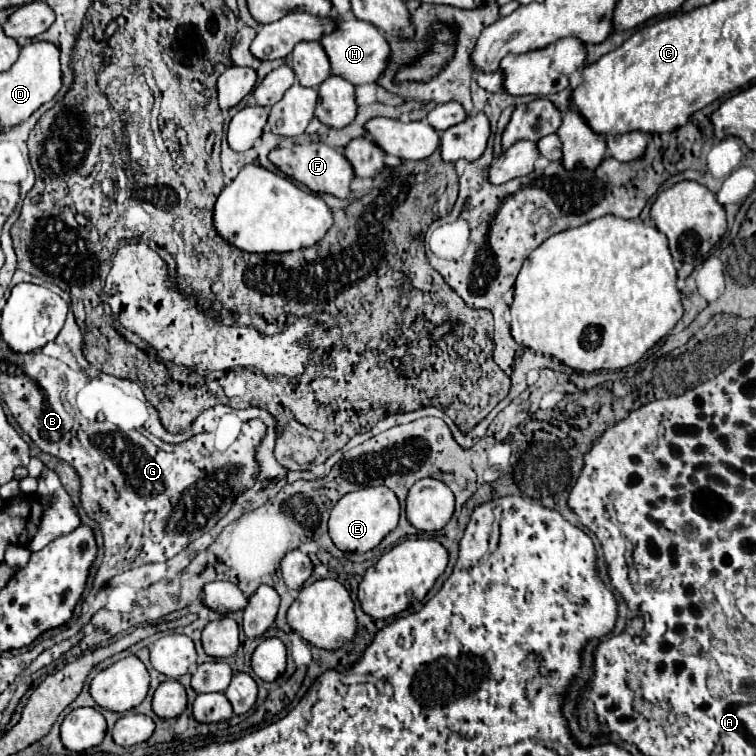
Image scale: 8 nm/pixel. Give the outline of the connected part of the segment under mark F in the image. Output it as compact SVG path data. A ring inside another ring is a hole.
M310 143L310 145L294 145L284 149L270 151L270 161L288 177L304 183L314 193L330 193L334 197L346 199L350 195L350 183L354 179L354 169L348 163L348 159L336 151L334 147L328 147L326 143Z

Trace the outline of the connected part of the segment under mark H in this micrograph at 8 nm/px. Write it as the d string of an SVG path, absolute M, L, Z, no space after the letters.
M342 19L342 23L346 23L346 27L342 27L342 31L334 31L334 35L326 35L326 39L322 39L322 47L328 53L330 65L332 65L332 73L340 75L344 79L348 79L354 85L364 85L364 83L376 83L384 69L390 63L392 51L388 45L388 39L372 25L360 19Z

